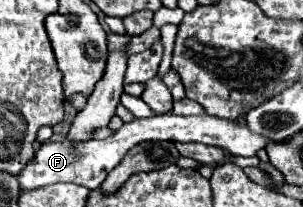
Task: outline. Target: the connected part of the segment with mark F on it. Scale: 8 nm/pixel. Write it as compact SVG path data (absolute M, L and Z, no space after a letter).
M172 113L154 115L148 119L134 119L130 123L124 123L118 131L114 131L108 139L102 139L102 141L90 139L90 141L70 143L64 139L64 141L42 143L34 159L18 173L20 189L28 191L36 187L54 185L54 183L80 183L88 189L96 189L102 185L108 173L122 161L126 151L130 151L134 145L144 143L144 141L180 141L180 143L194 141L194 143L228 149L230 153L242 155L242 157L252 157L256 155L258 149L268 145L266 137L250 133L246 125L238 125L236 121L226 121L226 119L210 117L210 115L198 115L198 117L178 117Z

